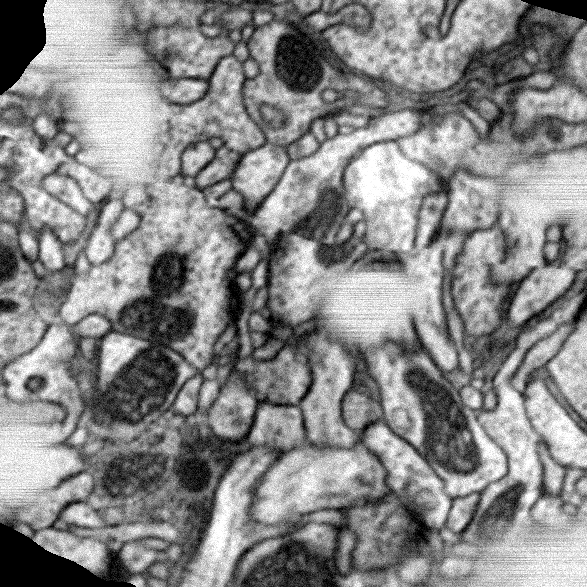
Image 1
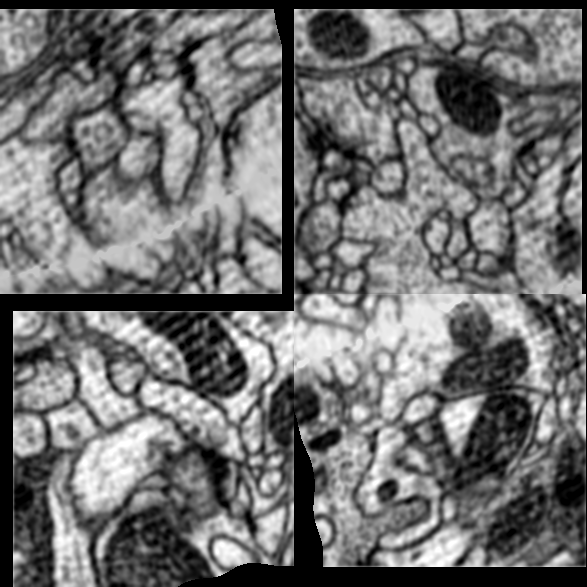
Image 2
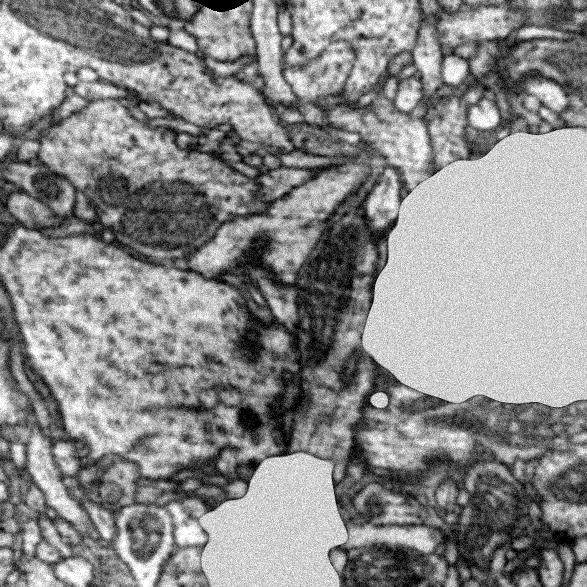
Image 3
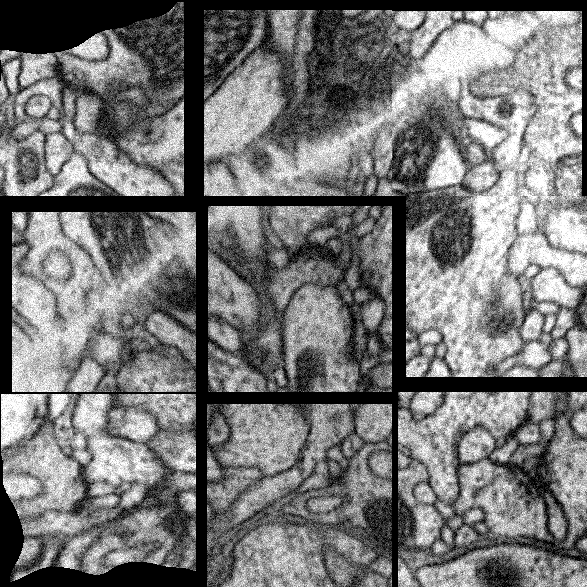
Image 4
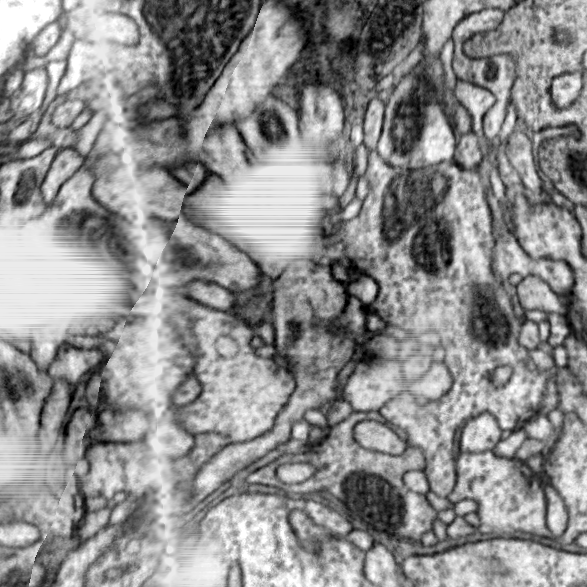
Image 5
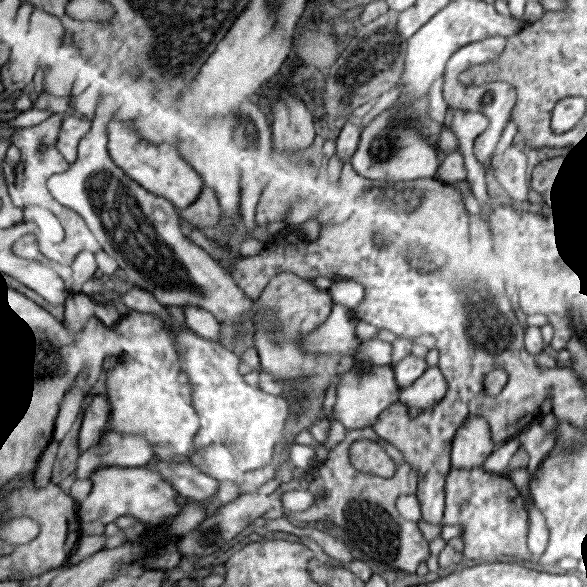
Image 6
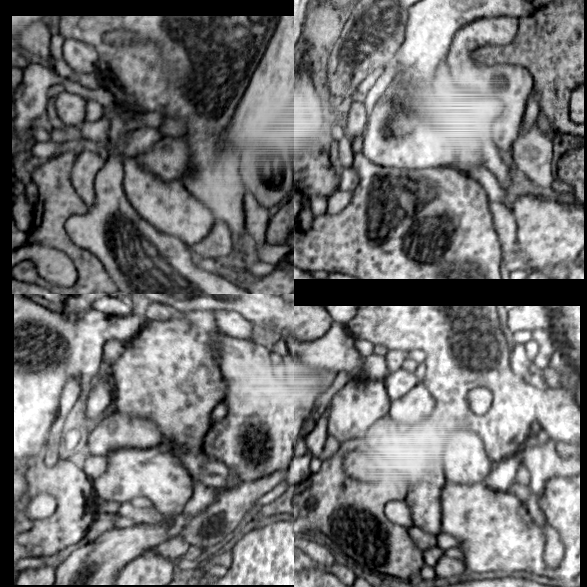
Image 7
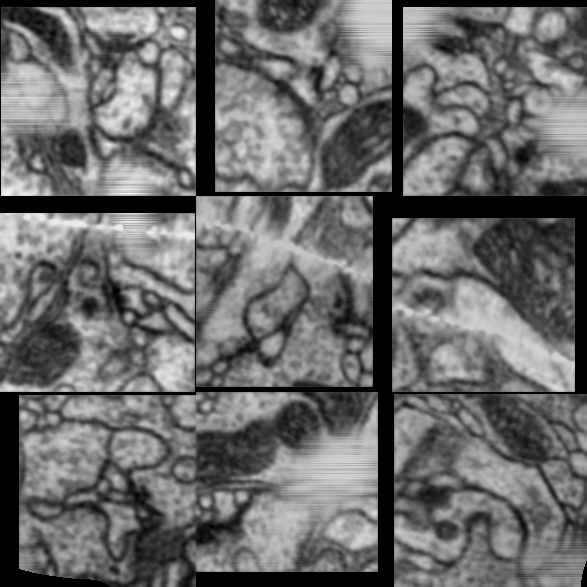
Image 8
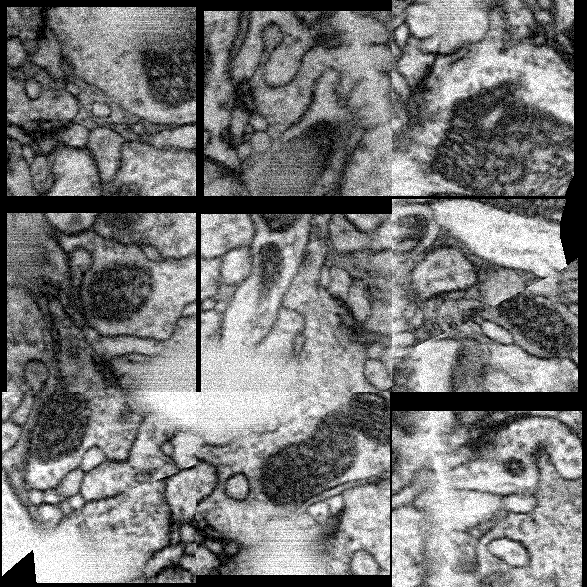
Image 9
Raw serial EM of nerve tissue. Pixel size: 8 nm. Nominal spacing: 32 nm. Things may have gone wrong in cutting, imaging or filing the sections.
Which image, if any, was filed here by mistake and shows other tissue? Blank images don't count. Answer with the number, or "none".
3

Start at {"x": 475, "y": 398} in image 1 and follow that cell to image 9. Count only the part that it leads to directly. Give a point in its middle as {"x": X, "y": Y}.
{"x": 258, "y": 142}

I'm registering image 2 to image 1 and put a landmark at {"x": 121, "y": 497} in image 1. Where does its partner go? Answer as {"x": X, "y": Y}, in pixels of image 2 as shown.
{"x": 515, "y": 550}

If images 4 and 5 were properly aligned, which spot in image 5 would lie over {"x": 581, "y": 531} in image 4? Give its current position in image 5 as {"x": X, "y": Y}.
{"x": 579, "y": 526}

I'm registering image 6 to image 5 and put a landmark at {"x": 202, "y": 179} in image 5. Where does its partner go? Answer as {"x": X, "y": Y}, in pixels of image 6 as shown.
{"x": 196, "y": 191}

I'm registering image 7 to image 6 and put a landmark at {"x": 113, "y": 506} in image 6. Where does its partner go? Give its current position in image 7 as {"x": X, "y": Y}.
{"x": 127, "y": 484}

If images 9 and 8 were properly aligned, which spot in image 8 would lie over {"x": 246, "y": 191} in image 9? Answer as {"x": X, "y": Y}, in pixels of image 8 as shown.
{"x": 314, "y": 139}

